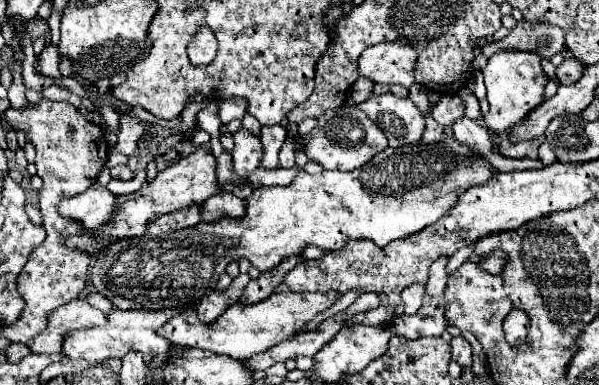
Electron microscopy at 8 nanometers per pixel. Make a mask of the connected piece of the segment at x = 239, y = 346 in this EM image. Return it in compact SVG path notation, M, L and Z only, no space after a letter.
M281 292L271 294L269 298L257 302L257 304L243 304L237 302L229 306L215 322L203 324L197 316L191 316L191 312L197 312L195 306L187 306L183 312L173 316L165 326L159 328L159 334L167 338L171 344L191 346L191 348L203 348L209 352L217 352L223 356L229 356L233 360L247 360L249 356L261 354L269 350L271 346L281 344L283 340L295 336L299 328L303 328L309 320L313 320L319 312L333 306L339 298L337 292Z

